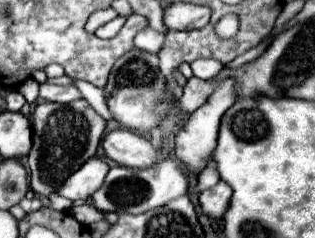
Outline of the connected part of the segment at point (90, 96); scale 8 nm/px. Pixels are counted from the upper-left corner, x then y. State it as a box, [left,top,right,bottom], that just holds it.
[72,79,110,121]

